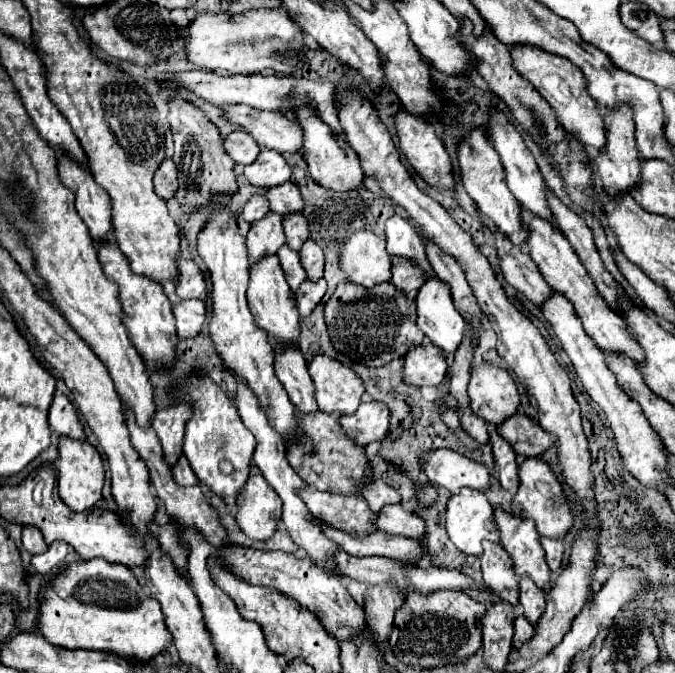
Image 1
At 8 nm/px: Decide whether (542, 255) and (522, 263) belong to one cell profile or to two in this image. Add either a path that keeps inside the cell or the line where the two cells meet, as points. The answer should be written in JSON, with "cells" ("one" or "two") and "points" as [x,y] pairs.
{"cells":"two","points":[[524,247],[525,251],[531,256],[531,259],[539,266],[541,275],[547,280],[547,283],[551,284],[551,287],[556,292]]}

